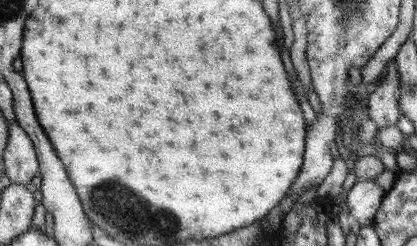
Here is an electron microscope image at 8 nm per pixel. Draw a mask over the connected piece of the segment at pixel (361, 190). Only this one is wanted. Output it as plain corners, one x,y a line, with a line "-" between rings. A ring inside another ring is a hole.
375,180
358,181
346,196
347,218
357,220
360,227
373,223
387,193

